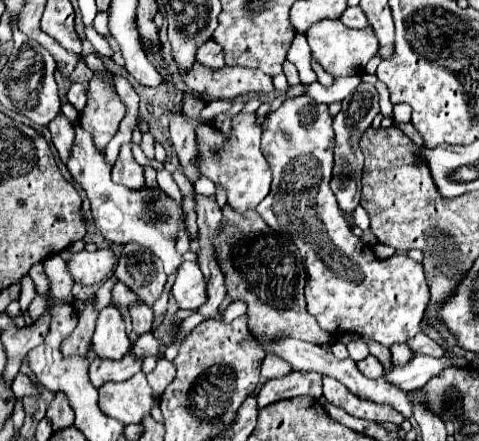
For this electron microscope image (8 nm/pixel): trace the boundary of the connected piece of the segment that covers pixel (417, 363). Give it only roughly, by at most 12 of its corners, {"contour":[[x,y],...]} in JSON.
{"contour":[[417,355],[383,377],[403,391],[423,387],[433,375],[457,367],[451,357]]}

